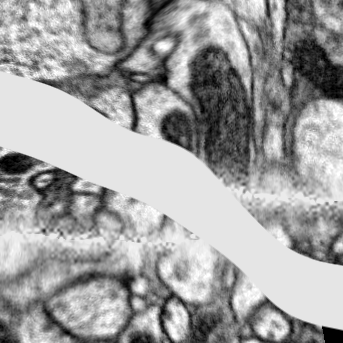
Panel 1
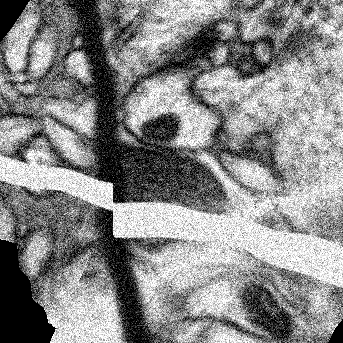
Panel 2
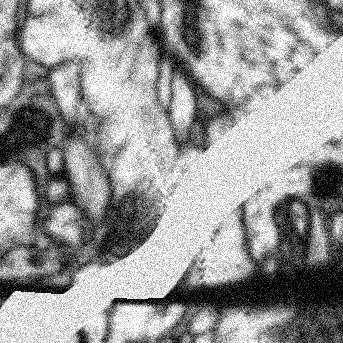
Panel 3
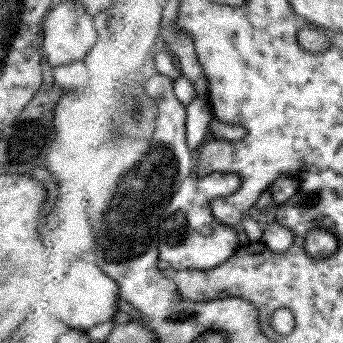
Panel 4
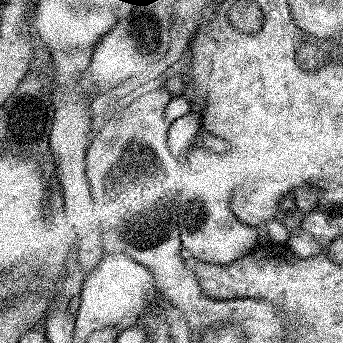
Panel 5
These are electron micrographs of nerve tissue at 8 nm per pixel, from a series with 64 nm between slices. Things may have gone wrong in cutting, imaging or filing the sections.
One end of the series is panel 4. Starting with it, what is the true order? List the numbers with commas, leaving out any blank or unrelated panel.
4, 5, 2, 3, 1

